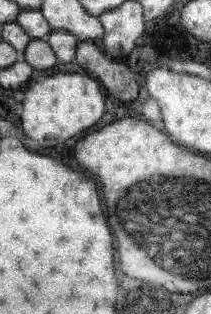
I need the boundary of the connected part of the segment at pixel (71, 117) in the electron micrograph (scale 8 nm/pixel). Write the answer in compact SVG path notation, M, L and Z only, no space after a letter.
M72 70L66 73L53 74L43 82L31 81L24 92L23 99L23 132L31 140L37 140L39 146L55 146L61 144L75 134L85 132L95 126L105 114L105 98L101 92L101 84L93 78L83 76L83 71Z

